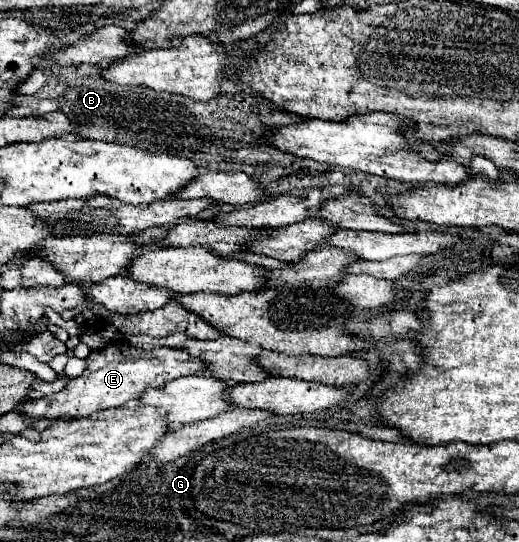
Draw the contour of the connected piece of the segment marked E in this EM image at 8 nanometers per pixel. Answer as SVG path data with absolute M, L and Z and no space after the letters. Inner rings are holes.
M127 342L109 344L103 350L93 350L87 356L87 368L81 376L67 382L67 386L53 394L53 396L41 396L23 402L17 410L27 416L29 420L55 420L61 416L71 418L83 418L87 414L123 406L129 400L139 398L147 388L163 386L169 380L197 374L205 368L205 364L199 358L191 358L185 350L177 348L153 348L153 350L139 350L135 346L129 346Z

